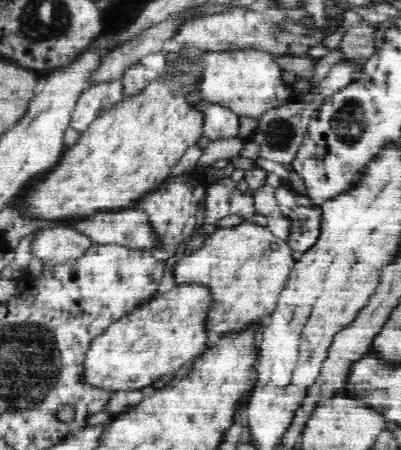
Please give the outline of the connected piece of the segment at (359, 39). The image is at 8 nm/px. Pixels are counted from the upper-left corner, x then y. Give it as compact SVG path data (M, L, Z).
M362 21L361 26L350 28L343 36L340 51L346 54L348 62L360 62L366 64L366 61L376 50L377 41L374 40L375 31Z

